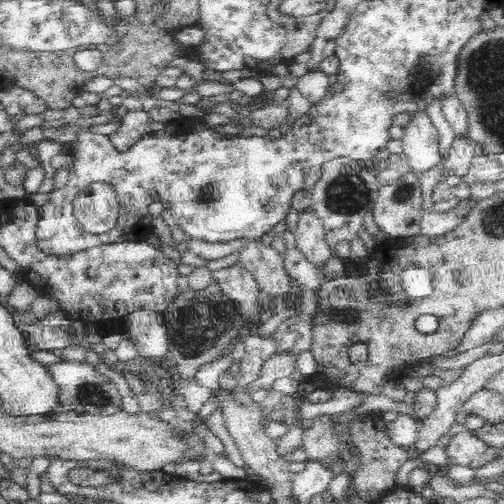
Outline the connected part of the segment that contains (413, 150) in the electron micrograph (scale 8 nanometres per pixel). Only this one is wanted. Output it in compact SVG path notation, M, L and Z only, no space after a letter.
M426 110L412 112L412 120L404 128L403 152L410 158L414 173L428 172L442 162L440 136Z

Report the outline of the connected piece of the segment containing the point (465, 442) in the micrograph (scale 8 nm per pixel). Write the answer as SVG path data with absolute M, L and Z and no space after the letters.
M466 429L454 435L444 451L451 460L450 467L444 468L445 472L449 472L454 465L468 465L473 471L502 456L498 448L478 438L473 430Z

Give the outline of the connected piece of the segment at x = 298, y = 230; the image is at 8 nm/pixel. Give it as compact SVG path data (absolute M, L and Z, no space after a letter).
M313 212L299 214L295 230L295 248L314 268L323 268L332 257L330 245L325 239L322 221Z

